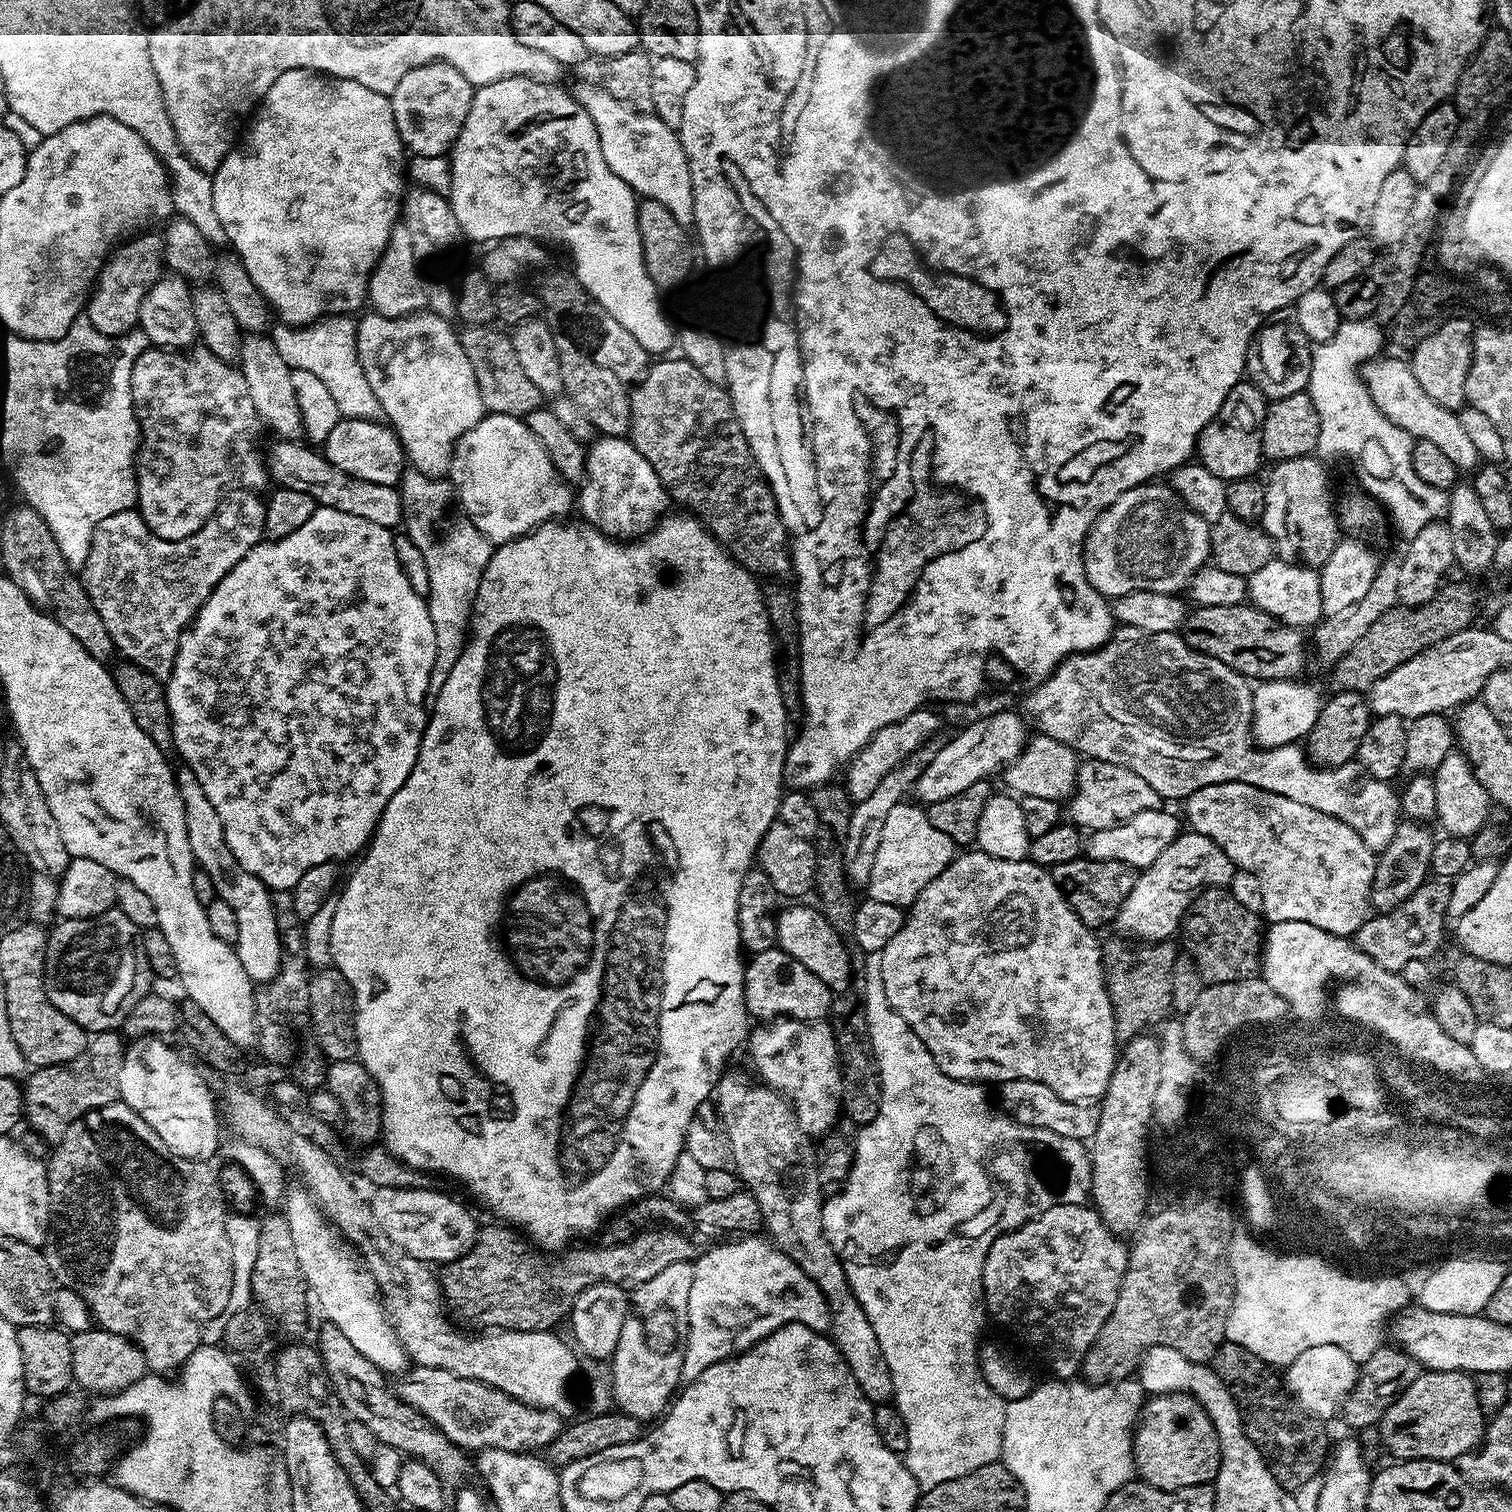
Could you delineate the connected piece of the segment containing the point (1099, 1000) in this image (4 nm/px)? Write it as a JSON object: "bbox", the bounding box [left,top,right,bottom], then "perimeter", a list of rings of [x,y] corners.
{"bbox":[881,850,1118,1102],"perimeter":[[[964,850],[945,866],[938,878],[926,882],[924,889],[916,896],[916,901],[907,909],[904,925],[881,950],[882,986],[886,986],[889,1006],[908,1023],[910,1030],[914,1030],[918,1038],[922,1038],[934,1062],[938,1062],[940,1069],[950,1078],[969,1082],[1032,1079],[1050,1086],[1050,1090],[1056,1091],[1064,1100],[1096,1102],[1108,1088],[1118,1055],[1116,1012],[1104,984],[1102,944],[1099,939],[1096,941],[1096,936],[1097,933],[1087,928],[1078,918],[1078,914],[1074,914],[1060,887],[1052,879],[1049,869],[1032,863],[1028,858],[1003,861],[1002,858],[991,857],[979,850]]]}

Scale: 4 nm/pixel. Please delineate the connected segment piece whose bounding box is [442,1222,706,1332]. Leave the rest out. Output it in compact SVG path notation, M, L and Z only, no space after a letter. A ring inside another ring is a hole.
M500 1222L491 1223L479 1229L472 1247L460 1259L448 1261L442 1268L442 1292L446 1297L447 1307L452 1307L462 1319L469 1320L472 1324L481 1324L481 1329L484 1330L547 1332L555 1329L555 1324L563 1316L565 1319L570 1301L582 1290L595 1284L616 1284L619 1288L631 1290L642 1282L650 1282L654 1274L666 1270L666 1266L674 1266L674 1262L696 1261L706 1250L705 1245L700 1245L694 1237L687 1236L687 1231L653 1226L637 1231L637 1236L632 1236L621 1244L600 1244L597 1248L569 1247L555 1258L549 1259L552 1261L547 1264L543 1255L540 1257L528 1252L529 1245L523 1239L512 1240L511 1227Z

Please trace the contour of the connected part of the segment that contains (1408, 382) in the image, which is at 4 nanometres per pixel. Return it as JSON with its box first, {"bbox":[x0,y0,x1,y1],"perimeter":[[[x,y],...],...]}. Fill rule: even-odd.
{"bbox":[1362,354,1481,470],"perimeter":[[[1381,354],[1364,364],[1362,375],[1372,404],[1378,406],[1378,410],[1382,410],[1382,414],[1386,414],[1394,426],[1402,426],[1402,430],[1409,432],[1413,441],[1434,442],[1434,446],[1439,446],[1458,470],[1472,470],[1481,463],[1478,450],[1474,450],[1459,415],[1451,408],[1438,406],[1434,398],[1428,397],[1418,378],[1414,378],[1414,370],[1407,359],[1395,360],[1392,356]]]}

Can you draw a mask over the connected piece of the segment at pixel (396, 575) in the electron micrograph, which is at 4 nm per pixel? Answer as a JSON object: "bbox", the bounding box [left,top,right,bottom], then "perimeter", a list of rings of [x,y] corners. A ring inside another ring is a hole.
{"bbox":[164,506,436,890],"perimeter":[[[317,506],[314,514],[310,514],[309,520],[303,526],[298,526],[298,530],[294,530],[294,534],[286,534],[286,538],[281,540],[265,539],[263,542],[255,544],[246,554],[246,558],[242,558],[242,562],[238,562],[238,566],[234,566],[234,570],[230,570],[230,574],[226,574],[226,578],[222,578],[222,582],[218,582],[218,586],[214,586],[210,598],[206,598],[204,605],[197,609],[192,623],[180,636],[180,645],[174,658],[174,666],[167,678],[164,690],[164,697],[172,719],[172,742],[175,751],[177,753],[180,751],[180,756],[184,759],[181,761],[194,774],[194,778],[198,778],[198,782],[202,782],[202,790],[206,790],[206,798],[210,798],[210,806],[214,806],[214,810],[218,810],[218,818],[222,818],[222,830],[226,834],[226,846],[230,846],[230,854],[234,854],[234,858],[240,863],[242,870],[246,870],[254,878],[261,880],[270,890],[290,890],[296,885],[298,878],[302,878],[302,874],[306,874],[306,870],[310,870],[310,866],[315,864],[344,862],[347,856],[354,855],[353,857],[355,857],[372,839],[372,833],[376,831],[380,816],[386,810],[390,798],[394,798],[394,794],[402,786],[402,782],[406,782],[410,770],[414,770],[414,762],[420,753],[424,727],[428,725],[430,715],[424,699],[430,686],[430,670],[434,670],[434,654],[436,653],[434,622],[430,622],[427,599],[421,593],[420,596],[416,593],[415,586],[408,581],[408,576],[404,573],[403,566],[400,565],[400,556],[396,553],[396,544],[392,541],[392,536],[394,536],[393,529],[377,526],[375,522],[370,522],[366,518],[358,518],[358,514],[342,514],[342,510]]]}

